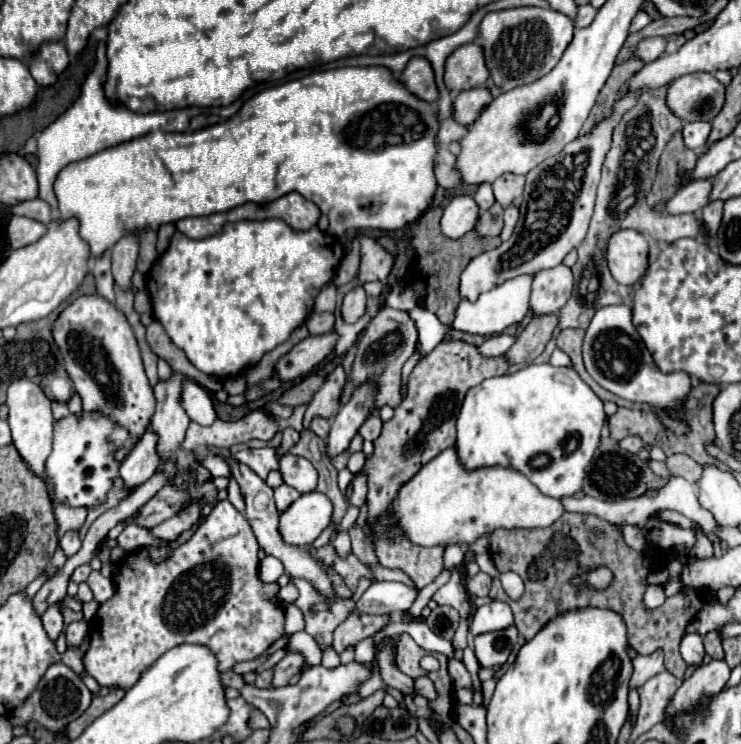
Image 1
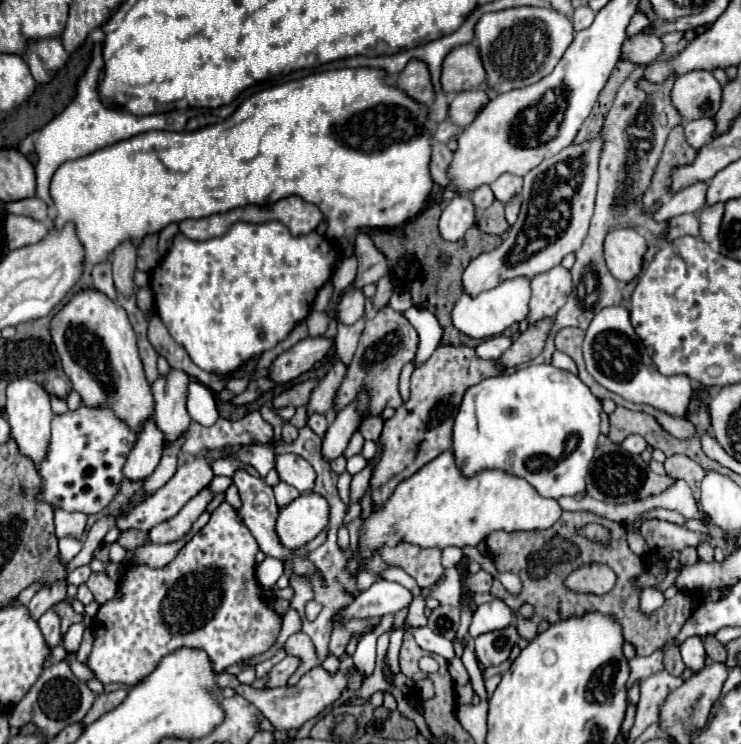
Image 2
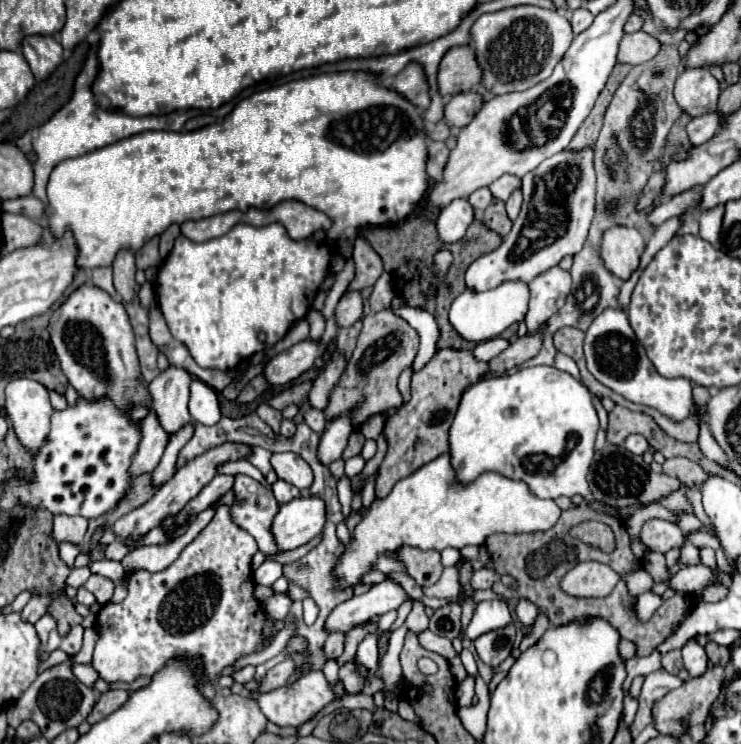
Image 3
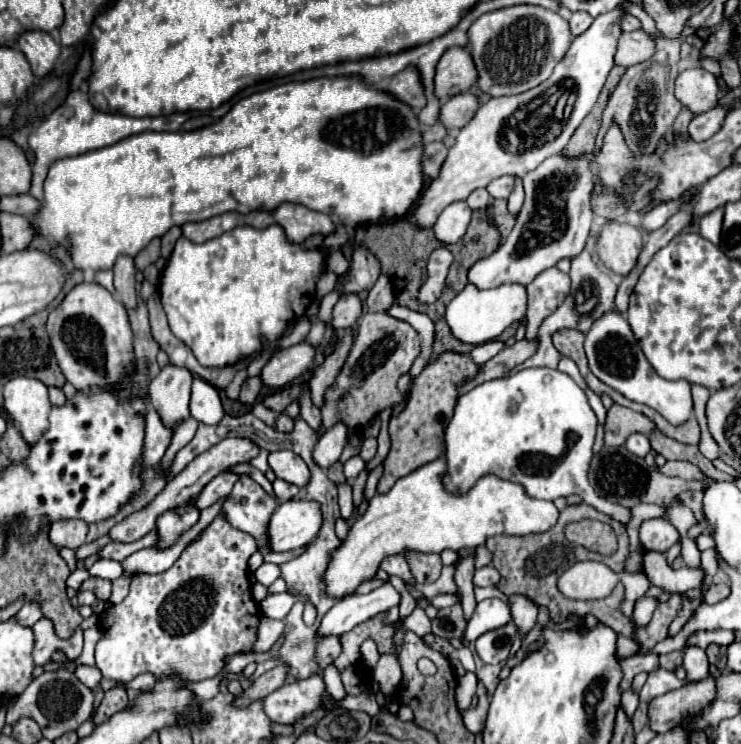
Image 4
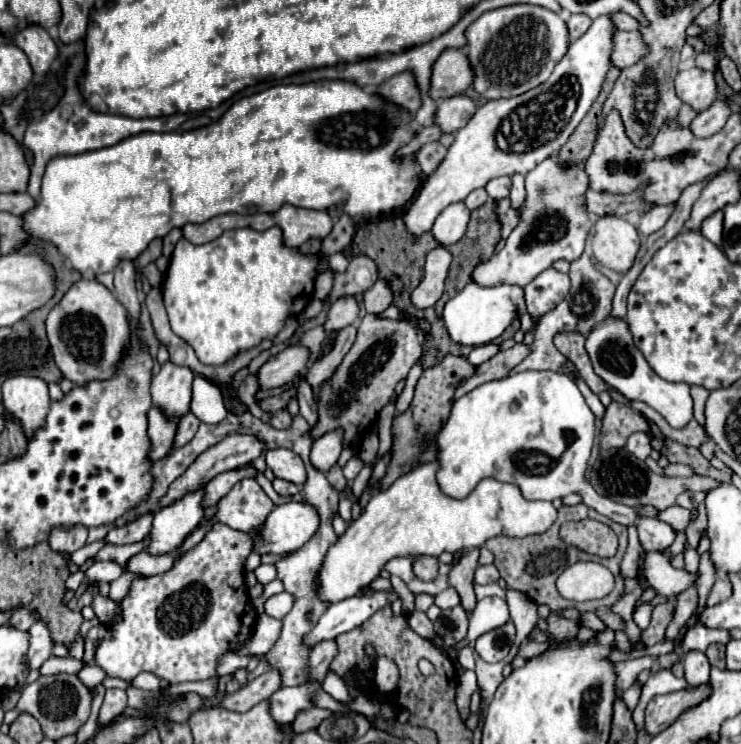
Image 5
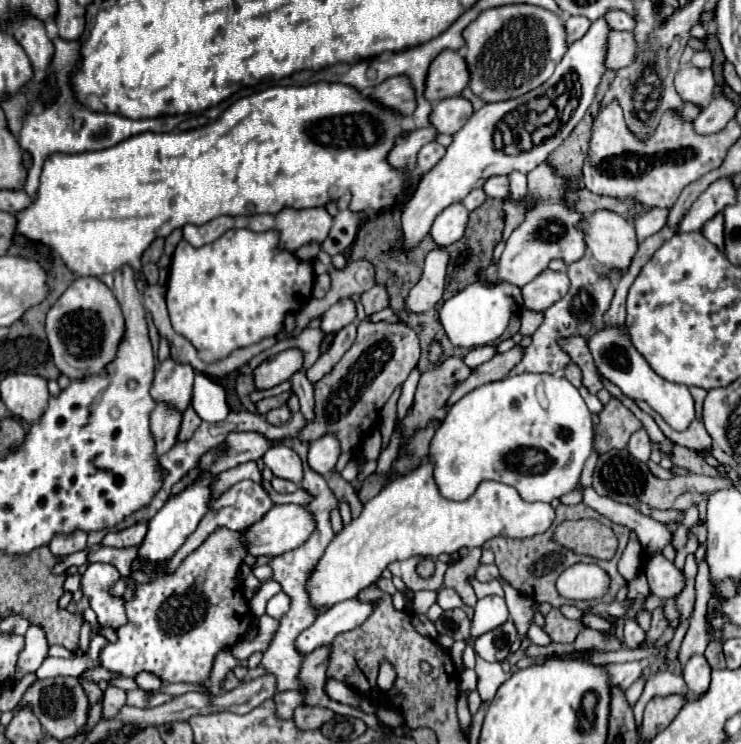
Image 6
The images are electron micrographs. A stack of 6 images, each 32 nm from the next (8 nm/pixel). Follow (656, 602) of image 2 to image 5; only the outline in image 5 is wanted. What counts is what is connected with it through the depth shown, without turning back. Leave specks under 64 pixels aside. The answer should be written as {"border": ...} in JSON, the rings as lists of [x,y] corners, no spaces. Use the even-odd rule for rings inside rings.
{"border":[[[646,602],[646,604],[640,604],[634,612],[634,622],[640,626],[640,628],[646,628],[650,624],[650,614],[652,614],[652,606]]]}

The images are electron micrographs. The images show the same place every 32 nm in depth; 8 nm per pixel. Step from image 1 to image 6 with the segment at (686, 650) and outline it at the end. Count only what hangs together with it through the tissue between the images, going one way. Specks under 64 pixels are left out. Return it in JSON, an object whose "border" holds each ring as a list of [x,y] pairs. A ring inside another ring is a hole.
{"border":[[[692,656],[684,666],[684,680],[692,696],[700,696],[710,688],[710,666],[704,656]]]}

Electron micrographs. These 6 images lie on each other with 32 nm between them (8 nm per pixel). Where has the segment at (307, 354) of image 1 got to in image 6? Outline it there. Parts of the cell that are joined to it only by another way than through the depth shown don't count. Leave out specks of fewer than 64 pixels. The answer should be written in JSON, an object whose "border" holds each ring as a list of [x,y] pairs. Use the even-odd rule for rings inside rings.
{"border":[[[288,348],[268,360],[264,360],[252,372],[252,380],[256,390],[268,390],[278,386],[284,380],[290,380],[296,370],[302,368],[302,352],[296,348]]]}

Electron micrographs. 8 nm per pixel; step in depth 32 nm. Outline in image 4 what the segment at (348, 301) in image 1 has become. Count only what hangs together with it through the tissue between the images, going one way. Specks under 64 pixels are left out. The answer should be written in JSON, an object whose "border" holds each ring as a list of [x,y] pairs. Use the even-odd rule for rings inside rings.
{"border":[[[342,294],[340,300],[336,302],[334,310],[332,310],[330,326],[334,330],[354,326],[356,320],[360,318],[360,312],[362,312],[362,302],[358,300],[358,296],[356,294]]]}

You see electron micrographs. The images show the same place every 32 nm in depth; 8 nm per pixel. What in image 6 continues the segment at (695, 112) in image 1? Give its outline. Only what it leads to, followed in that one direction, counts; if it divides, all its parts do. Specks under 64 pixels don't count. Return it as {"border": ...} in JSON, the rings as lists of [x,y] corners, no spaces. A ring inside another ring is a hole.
{"border":[[[684,68],[676,74],[676,90],[682,96],[684,102],[694,102],[698,106],[708,106],[712,100],[714,90],[714,74],[712,70],[700,70],[700,68]]]}

